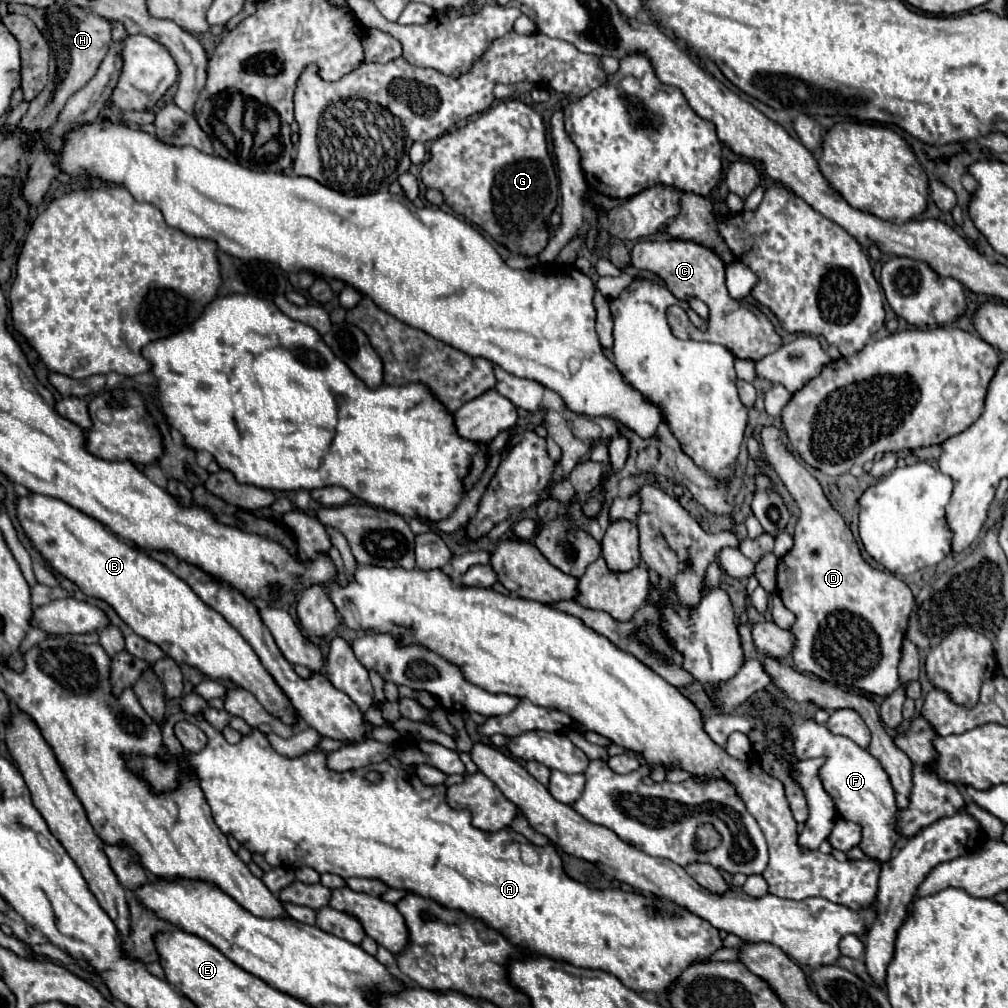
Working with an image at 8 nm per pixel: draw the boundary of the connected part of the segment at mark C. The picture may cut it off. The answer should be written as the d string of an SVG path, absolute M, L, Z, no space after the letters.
M678 239L656 241L656 243L644 241L644 243L634 245L632 265L636 269L646 269L646 271L656 273L666 283L668 291L674 297L678 297L682 301L684 301L684 297L696 297L708 305L710 319L708 319L706 331L694 331L694 325L688 319L670 319L670 327L672 327L674 335L678 335L680 339L720 343L728 351L732 351L738 359L752 359L752 361L762 359L764 355L776 351L782 345L780 335L774 331L772 323L764 315L760 315L760 317L754 315L752 311L748 311L746 307L742 307L736 299L732 299L728 295L726 285L724 285L724 263L720 261L720 257L714 251L710 251L698 243L678 241Z

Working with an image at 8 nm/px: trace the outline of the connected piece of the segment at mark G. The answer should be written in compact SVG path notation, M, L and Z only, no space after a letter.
M510 99L482 113L476 121L458 127L434 141L430 161L424 163L420 179L426 187L444 193L446 203L470 223L484 229L494 241L520 257L536 257L548 243L548 219L558 201L558 179L548 153L544 117L530 105Z

